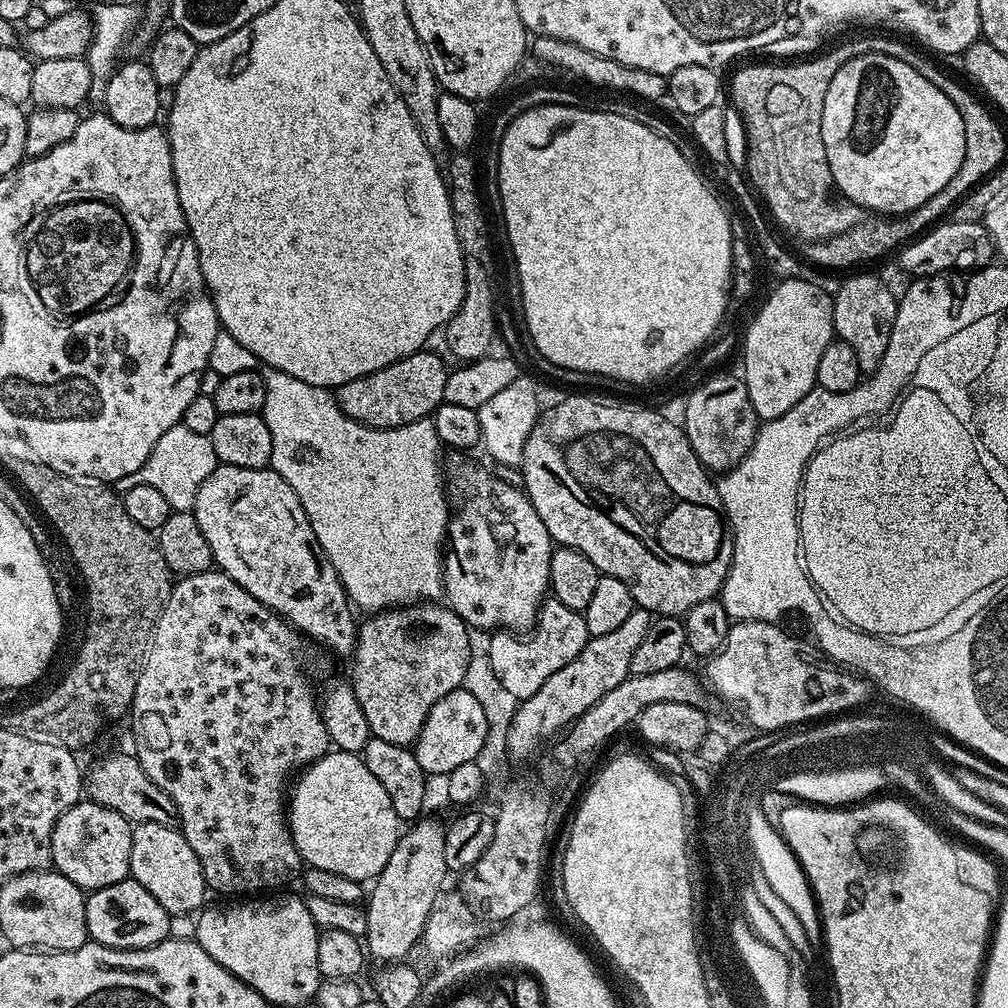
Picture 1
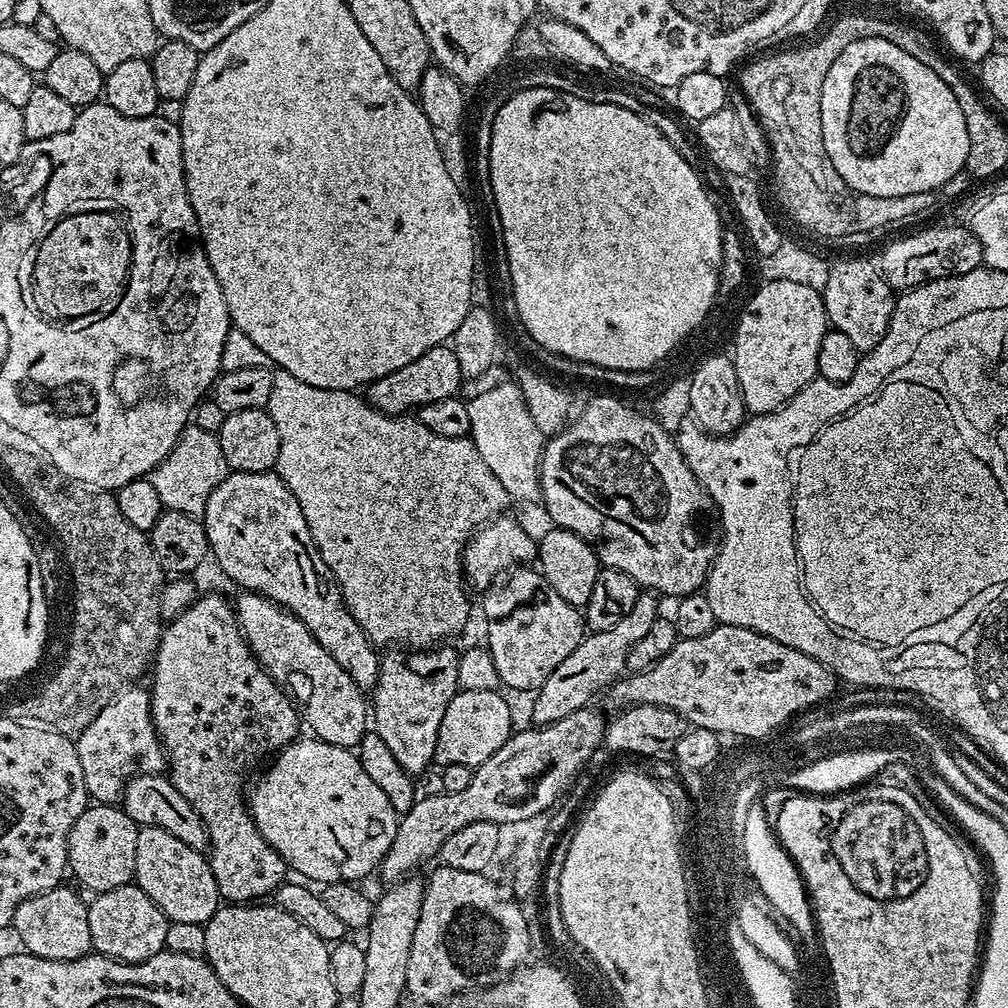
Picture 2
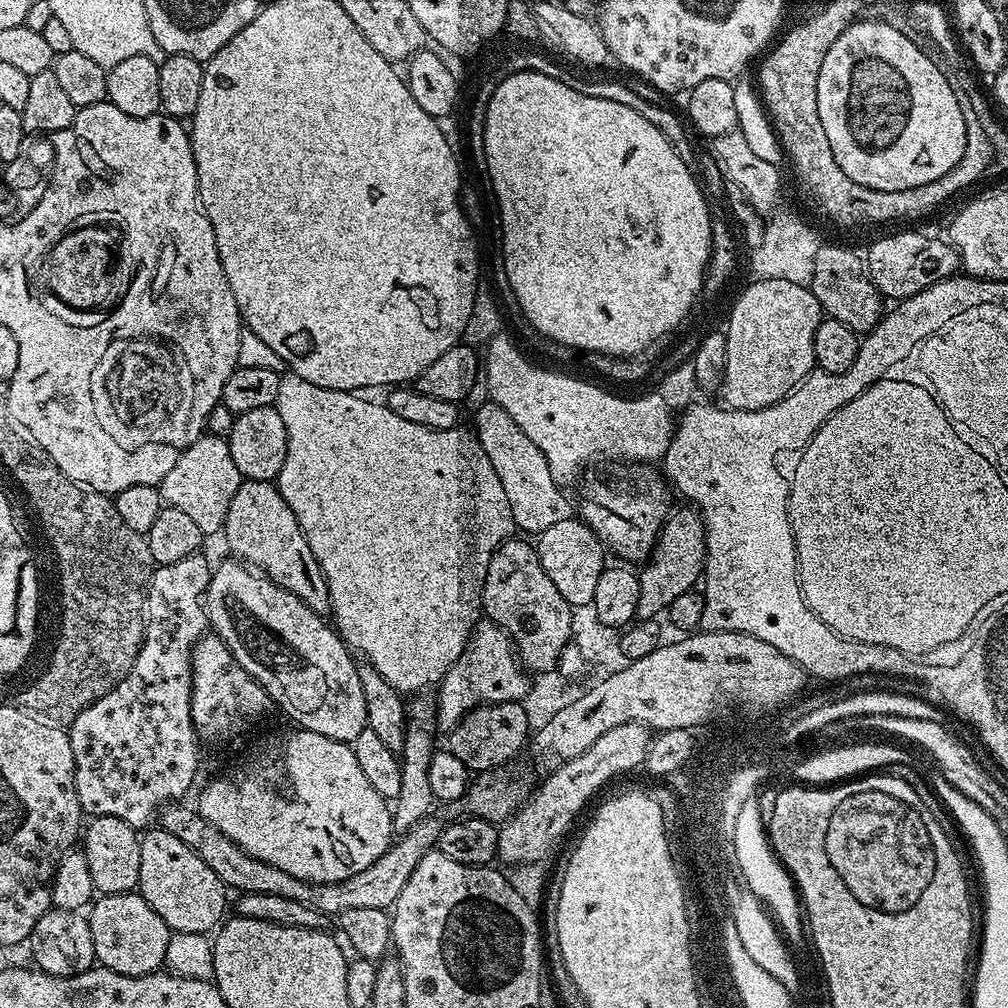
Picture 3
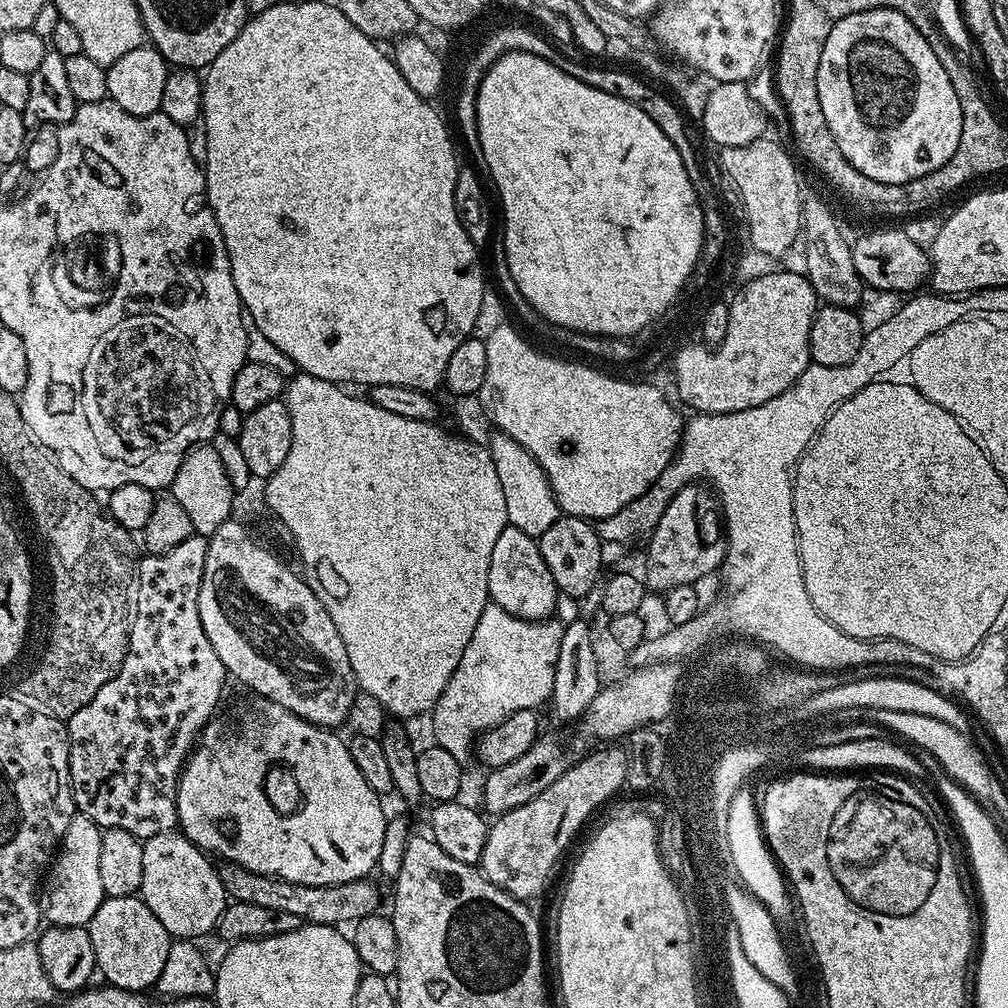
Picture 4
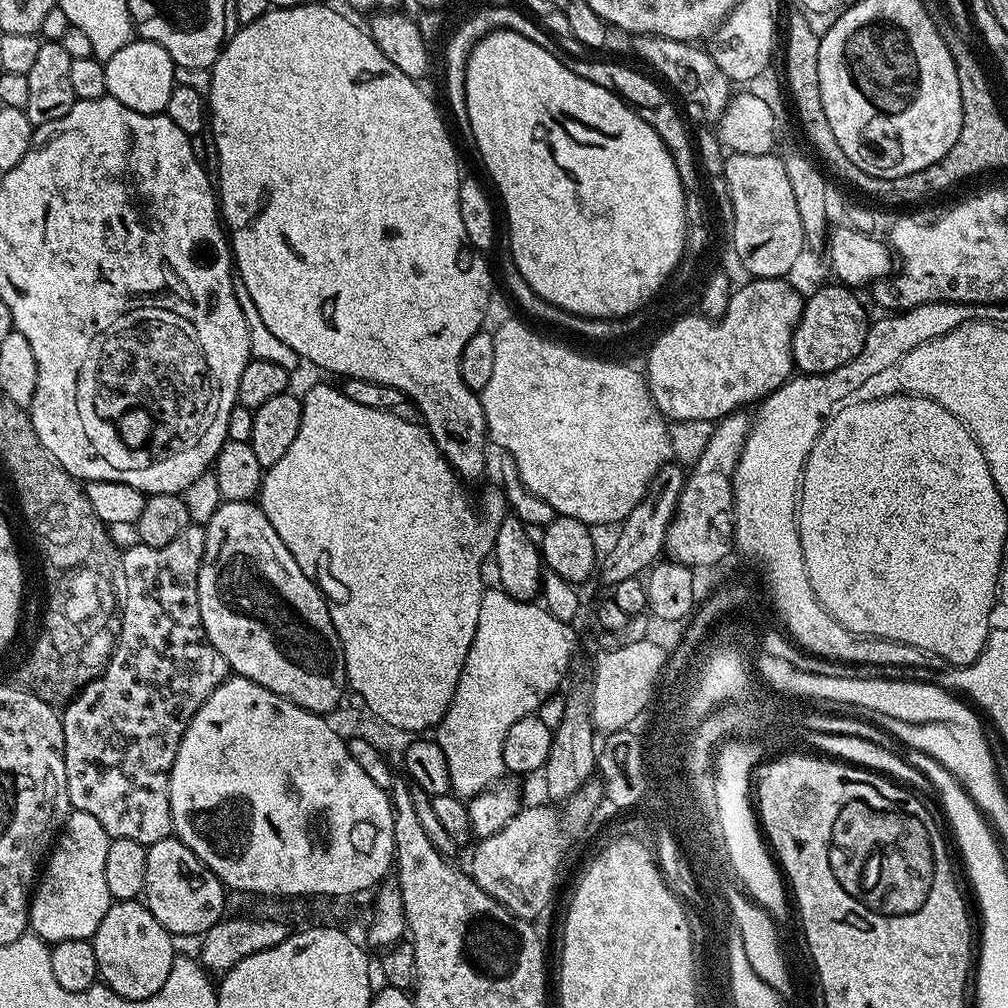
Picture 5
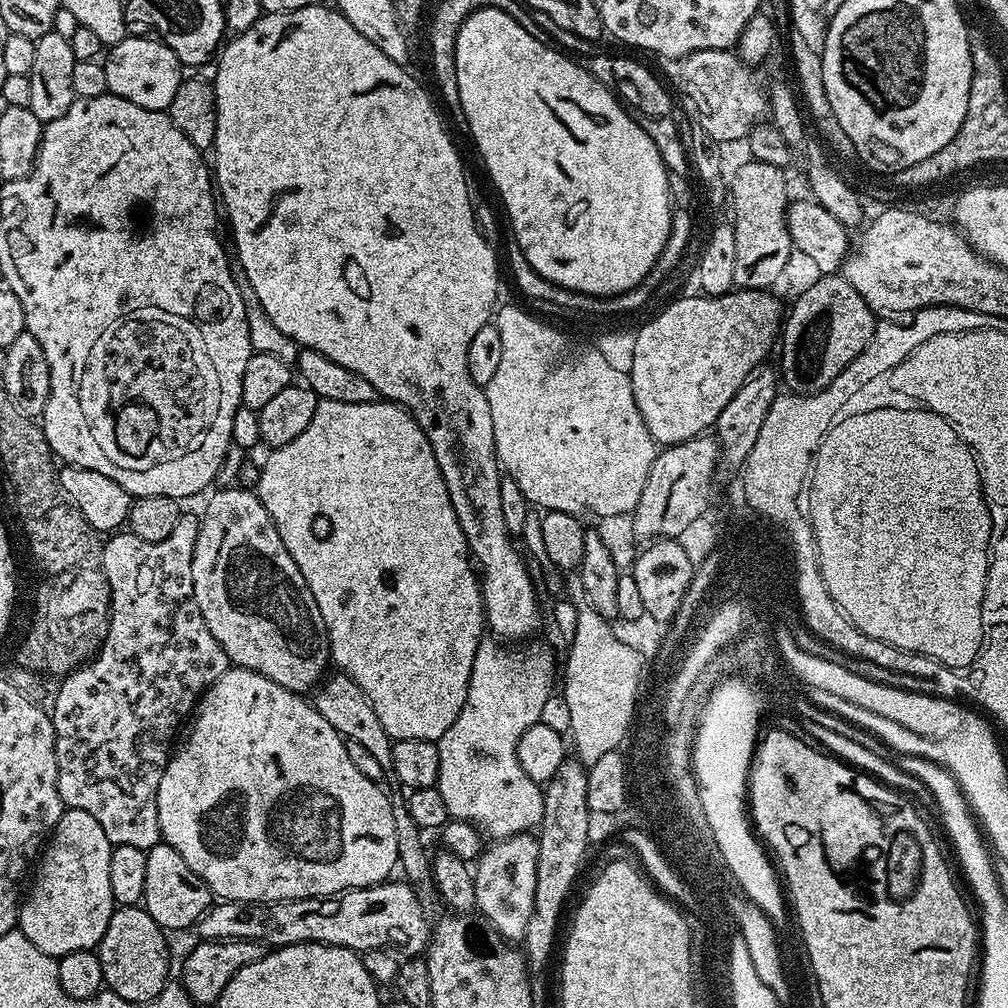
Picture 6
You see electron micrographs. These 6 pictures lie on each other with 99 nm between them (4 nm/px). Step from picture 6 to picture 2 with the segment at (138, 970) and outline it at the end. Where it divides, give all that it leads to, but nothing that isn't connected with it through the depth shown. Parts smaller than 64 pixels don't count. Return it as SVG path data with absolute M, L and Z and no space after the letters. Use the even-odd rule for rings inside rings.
M136 883L93 895L88 904L92 947L101 956L141 964L146 958L165 951L166 930L170 923L164 911Z

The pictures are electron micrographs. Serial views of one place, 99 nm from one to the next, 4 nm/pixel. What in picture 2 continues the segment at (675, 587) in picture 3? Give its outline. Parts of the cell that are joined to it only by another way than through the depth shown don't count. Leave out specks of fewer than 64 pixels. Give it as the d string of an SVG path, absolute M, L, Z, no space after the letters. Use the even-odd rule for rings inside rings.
M641 591L638 602L634 602L634 607L630 609L630 614L626 614L626 618L620 619L610 630L585 635L578 650L574 650L574 654L570 654L570 658L566 658L566 662L562 662L562 666L558 666L558 670L554 670L554 674L550 674L550 678L546 678L546 682L536 692L533 725L553 724L566 718L566 714L574 714L574 710L589 707L593 703L592 699L603 688L604 691L611 689L621 679L628 667L630 646L634 646L638 638L645 636L658 619L655 599L657 597L651 591Z

